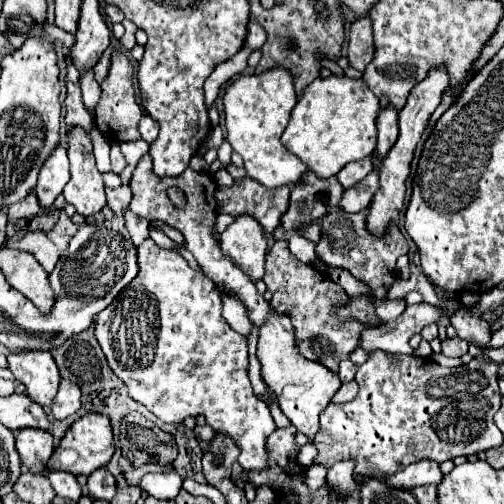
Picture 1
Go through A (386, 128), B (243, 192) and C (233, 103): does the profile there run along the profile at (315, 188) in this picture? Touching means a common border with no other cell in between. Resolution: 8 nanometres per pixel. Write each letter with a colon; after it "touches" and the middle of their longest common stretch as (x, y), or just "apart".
A: apart
B: touches (287, 208)
C: touches (302, 179)

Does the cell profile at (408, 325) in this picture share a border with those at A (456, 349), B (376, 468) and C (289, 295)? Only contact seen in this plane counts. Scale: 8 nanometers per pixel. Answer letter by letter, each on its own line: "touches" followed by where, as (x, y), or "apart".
A: apart
B: touches (392, 353)
C: touches (358, 336)

